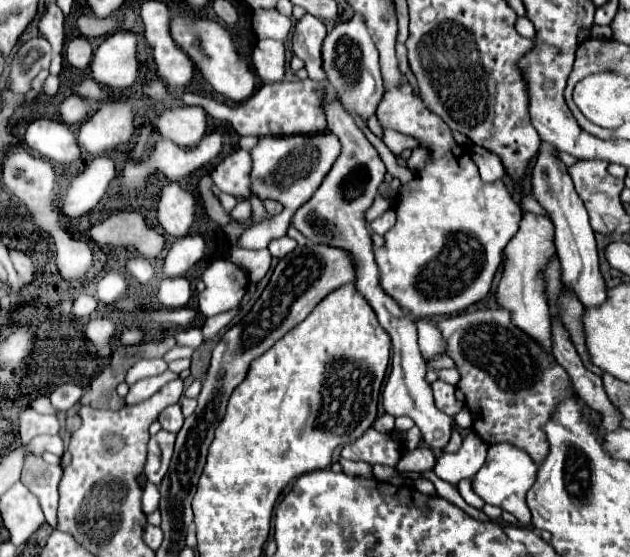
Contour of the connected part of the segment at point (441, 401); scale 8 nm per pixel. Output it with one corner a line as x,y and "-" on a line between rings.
434,381
432,383
432,391
434,391
434,401
436,401
436,407
440,409
440,411
444,411
446,415
450,415
450,417
454,417
462,407
464,407
464,403
458,403
456,401
456,397
454,397
454,391
456,391
456,387
454,385
450,385
450,383
444,383
444,381

